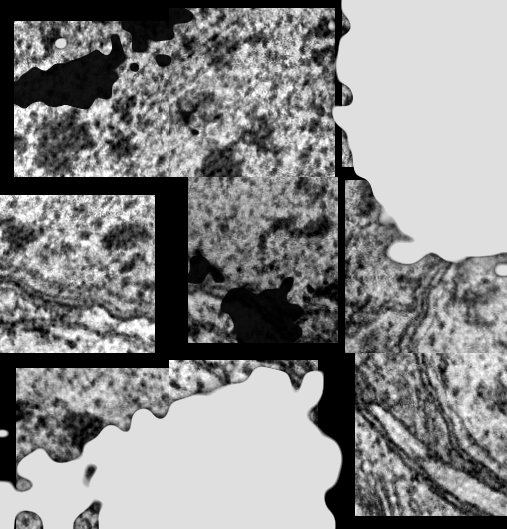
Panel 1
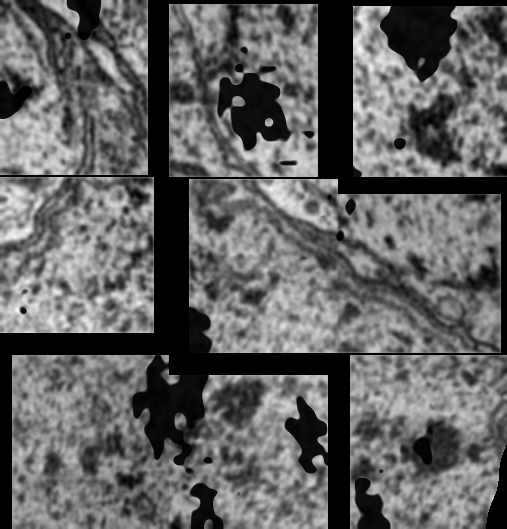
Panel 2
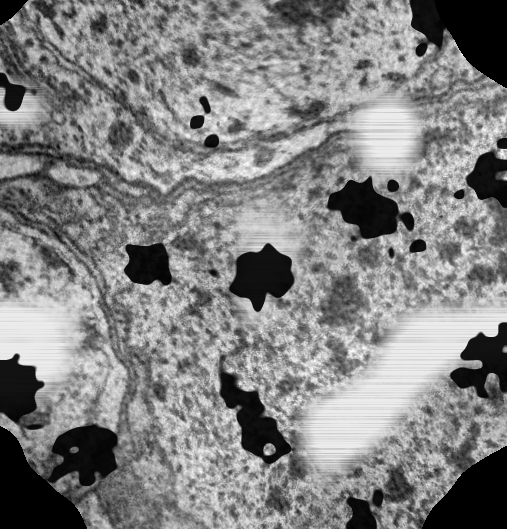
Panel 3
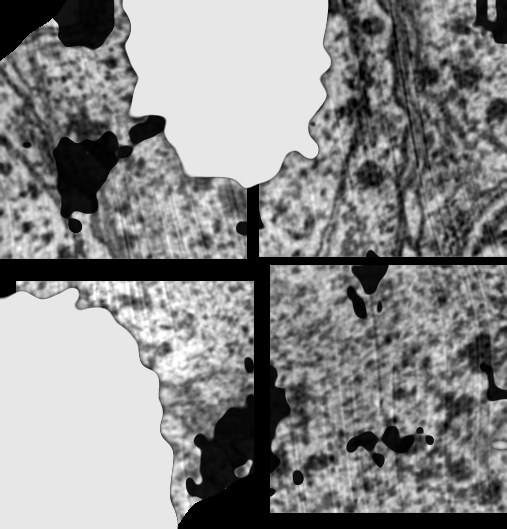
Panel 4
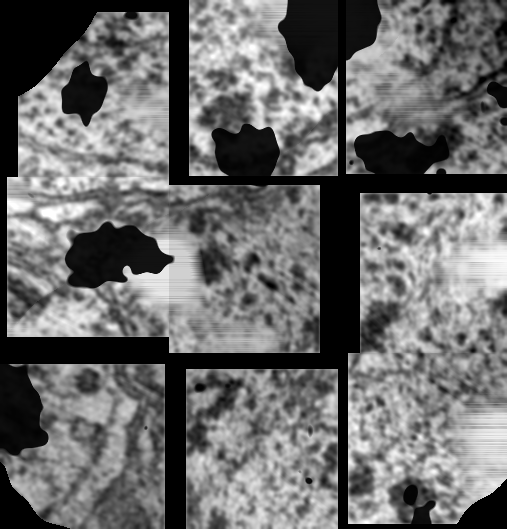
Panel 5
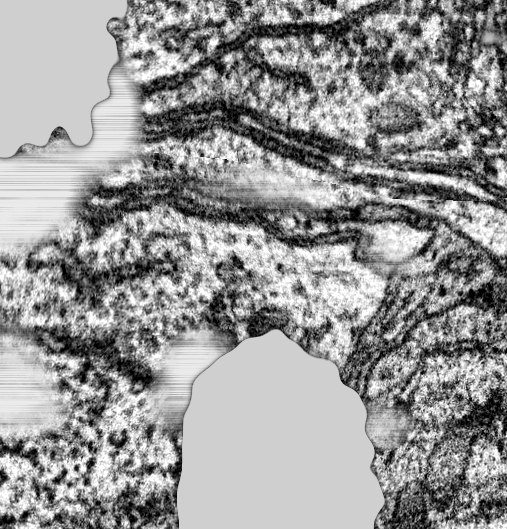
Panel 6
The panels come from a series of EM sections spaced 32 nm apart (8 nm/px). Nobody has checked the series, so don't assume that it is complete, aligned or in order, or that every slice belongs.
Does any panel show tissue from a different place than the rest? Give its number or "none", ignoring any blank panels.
6

